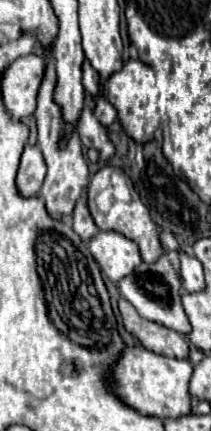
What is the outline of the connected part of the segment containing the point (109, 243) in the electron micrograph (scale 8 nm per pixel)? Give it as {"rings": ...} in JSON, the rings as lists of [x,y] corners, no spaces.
{"rings":[[[100,230],[90,238],[88,248],[112,282],[128,276],[142,262],[138,246],[114,230]]]}

